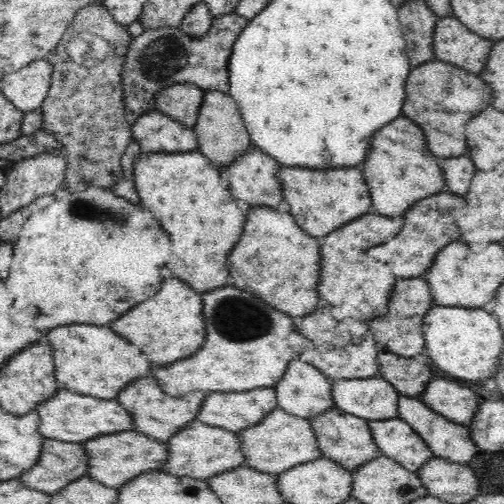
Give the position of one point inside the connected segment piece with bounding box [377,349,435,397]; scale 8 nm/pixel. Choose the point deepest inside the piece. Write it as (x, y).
(409, 377)

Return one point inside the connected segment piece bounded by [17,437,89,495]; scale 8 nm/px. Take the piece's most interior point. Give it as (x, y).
(60, 462)

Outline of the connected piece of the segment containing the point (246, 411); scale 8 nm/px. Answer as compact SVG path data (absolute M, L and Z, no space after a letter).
M275 387L242 392L211 392L202 401L195 419L238 432L259 423L276 407Z

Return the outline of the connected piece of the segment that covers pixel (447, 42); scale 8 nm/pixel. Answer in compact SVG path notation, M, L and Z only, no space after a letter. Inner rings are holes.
M454 16L439 18L434 27L435 59L476 75L487 63L488 52L494 43L495 41L472 32Z

